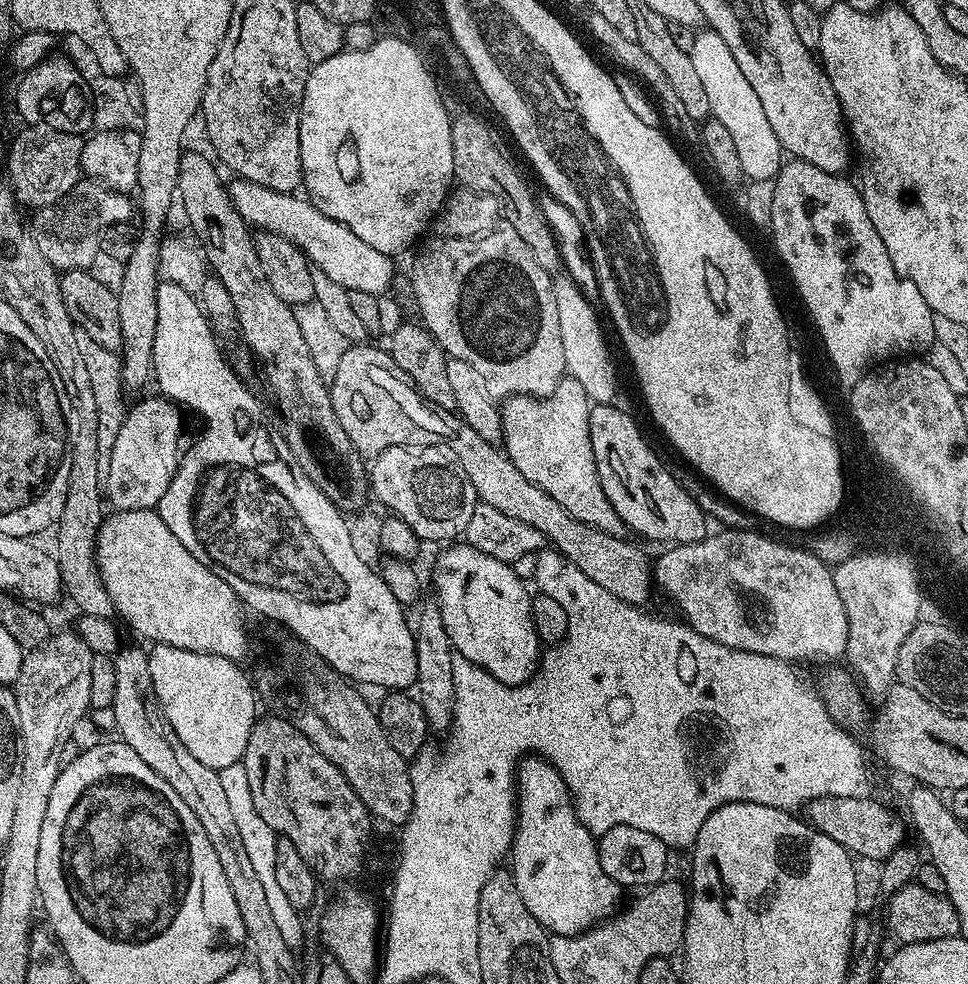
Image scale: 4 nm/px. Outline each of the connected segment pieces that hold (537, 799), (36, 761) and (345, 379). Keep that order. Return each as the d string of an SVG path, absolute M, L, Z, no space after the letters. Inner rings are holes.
M532 754L521 759L516 773L518 785L518 819L516 836L513 838L510 851L510 871L514 882L520 880L518 894L524 892L526 910L534 914L534 918L552 936L577 936L579 932L588 931L588 920L596 916L596 908L608 908L608 904L618 904L622 896L620 885L612 888L608 880L604 880L606 871L602 868L597 848L597 837L581 822L568 791L562 774L550 761Z
M57 631L41 648L31 649L22 662L22 670L14 685L20 731L18 744L22 749L24 769L22 788L36 788L36 780L44 776L40 788L56 786L62 767L60 747L71 741L74 724L86 716L90 708L90 662L93 653L79 632Z
M350 346L346 354L342 354L338 370L330 378L334 414L338 414L338 422L342 430L346 430L346 438L354 442L360 455L375 458L379 452L390 446L413 450L442 447L444 424L436 417L439 416L437 409L431 406L420 408L420 393L409 391L405 381L395 371L387 372L370 353L363 352L360 348L363 347Z

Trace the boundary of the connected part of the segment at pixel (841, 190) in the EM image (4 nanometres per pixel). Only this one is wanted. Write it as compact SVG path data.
M795 158L785 159L781 163L780 173L774 179L776 185L774 186L774 206L772 207L772 223L770 225L772 244L776 247L776 252L780 255L780 260L784 263L784 268L788 271L788 276L792 279L792 284L796 287L796 292L800 295L800 300L804 303L805 310L812 315L812 320L816 323L817 330L820 331L820 340L824 343L825 350L828 351L828 360L832 363L832 368L836 371L837 378L844 383L844 386L857 384L863 378L860 372L864 371L864 364L868 364L868 360L876 360L876 356L888 356L889 353L893 353L896 356L927 353L928 341L936 342L934 322L932 321L934 313L930 310L926 298L920 300L922 296L916 296L918 286L914 286L914 282L904 279L896 271L894 262L890 262L890 254L886 254L886 246L880 248L882 238L876 240L878 230L874 230L874 222L870 222L868 204L866 200L860 197L859 190L850 181L844 180L848 178L843 175L827 172L826 170L818 170L818 166Z

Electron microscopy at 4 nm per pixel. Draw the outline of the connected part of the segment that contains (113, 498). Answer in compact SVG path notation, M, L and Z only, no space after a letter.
M159 403L153 408L144 404L137 412L129 411L120 429L111 437L112 453L106 456L102 492L113 509L121 512L155 509L174 478L181 451L180 420L172 413L171 403Z

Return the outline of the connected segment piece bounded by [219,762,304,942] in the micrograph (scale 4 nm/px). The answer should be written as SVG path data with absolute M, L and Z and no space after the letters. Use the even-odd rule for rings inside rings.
M243 762L231 764L225 768L219 769L222 787L226 790L227 801L230 802L231 813L234 814L235 825L238 826L238 833L242 838L242 846L246 848L247 857L252 866L254 866L254 874L258 881L263 883L264 893L271 907L272 916L276 918L276 925L285 942L296 942L300 935L304 932L304 924L300 921L302 918L301 911L294 910L289 900L286 898L285 892L278 886L277 875L275 874L276 860L276 843L278 837L276 831L270 826L266 826L266 822L262 822L262 818L258 814L258 810L254 806L254 798L250 794L250 778L246 778L246 766Z

